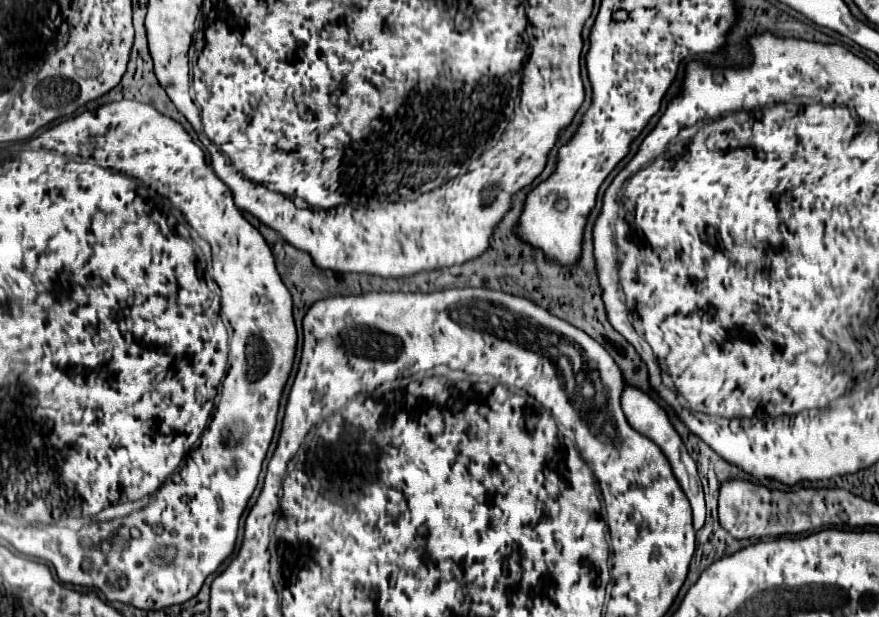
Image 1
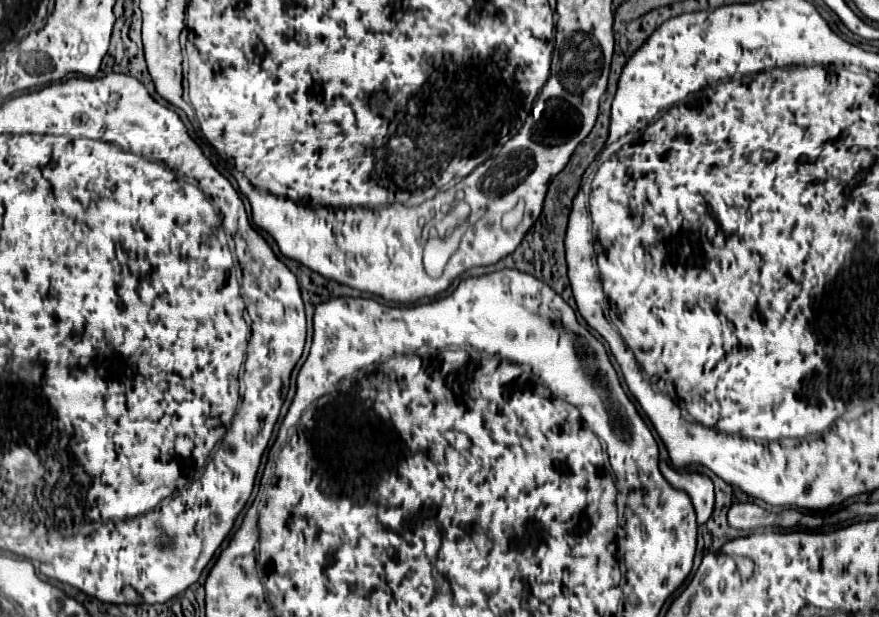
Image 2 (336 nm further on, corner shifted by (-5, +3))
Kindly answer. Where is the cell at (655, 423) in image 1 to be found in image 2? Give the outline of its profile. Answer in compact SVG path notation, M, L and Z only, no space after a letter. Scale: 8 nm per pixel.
M660 460L660 472L674 488L684 490L690 496L696 516L698 516L698 524L704 524L714 510L712 480L704 474L678 474L678 470L670 468L664 460Z

